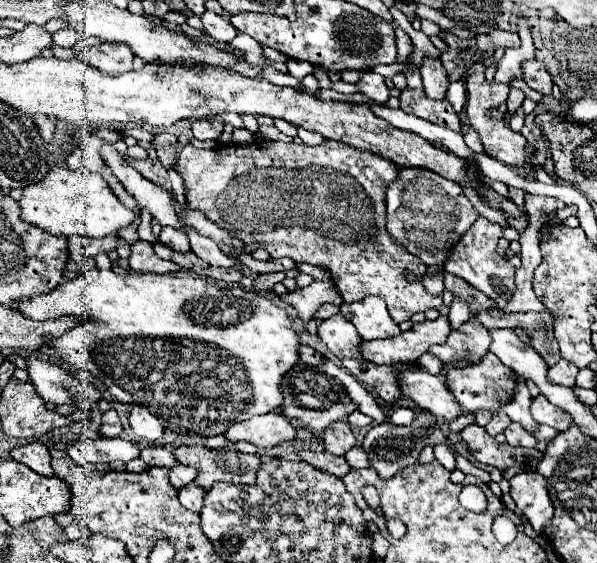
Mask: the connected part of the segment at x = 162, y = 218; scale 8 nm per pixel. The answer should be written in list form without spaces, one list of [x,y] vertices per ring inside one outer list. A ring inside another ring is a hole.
[[[105,143],[101,147],[101,155],[105,163],[111,167],[113,175],[123,183],[127,193],[137,201],[139,209],[147,209],[159,225],[171,225],[171,227],[183,227],[181,219],[177,219],[177,211],[173,207],[173,195],[165,191],[163,187],[151,183],[145,179],[139,171],[135,171],[129,163],[125,163],[123,155],[119,155],[111,143]]]

